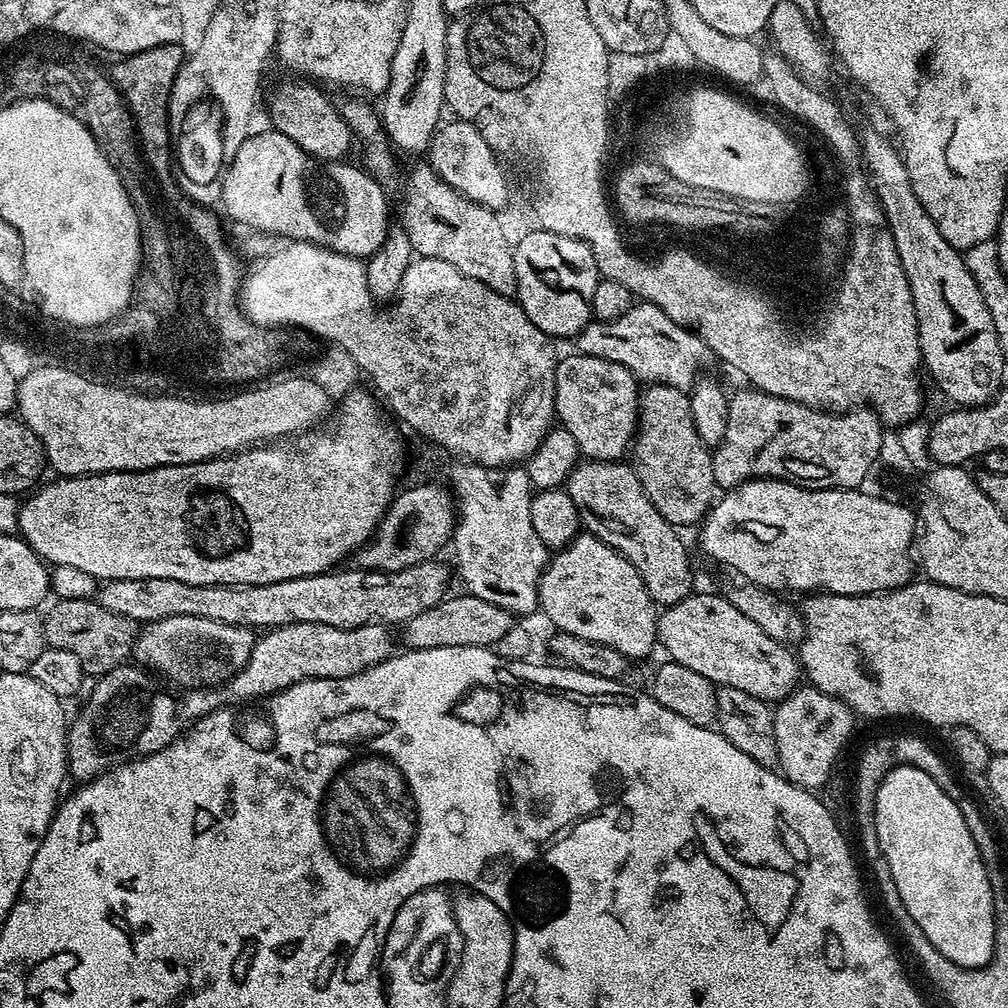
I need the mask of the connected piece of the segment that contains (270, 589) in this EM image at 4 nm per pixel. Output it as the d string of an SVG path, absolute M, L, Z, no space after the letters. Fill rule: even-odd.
M440 558L424 560L418 566L397 572L367 572L364 568L350 566L346 572L329 570L316 576L269 584L198 586L170 578L109 580L99 585L98 602L110 610L110 614L118 614L123 620L133 622L194 614L253 630L271 630L302 622L339 628L357 628L367 624L400 626L405 620L414 618L414 614L422 614L422 610L430 610L430 606L445 599L449 591L448 568L442 561Z

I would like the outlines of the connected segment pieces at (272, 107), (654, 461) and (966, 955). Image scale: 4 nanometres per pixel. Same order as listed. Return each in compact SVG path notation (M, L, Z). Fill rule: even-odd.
M296 82L300 84L280 84L268 100L269 114L272 115L271 127L275 131L286 134L304 151L309 157L317 156L320 160L327 162L340 162L345 159L344 156L354 145L354 133L352 128L344 121L341 116L341 109L331 104L322 93L321 89L310 82Z
M652 382L641 391L640 419L638 431L634 437L634 456L635 452L634 469L640 477L642 489L654 504L654 509L658 510L666 522L672 525L696 523L699 525L707 517L718 489L714 482L712 452L704 445L702 438L698 438L698 430L694 428L692 421L690 399L681 389L672 388L669 384Z
M905 764L888 771L876 795L876 844L878 849L880 848L881 854L884 855L885 861L883 860L883 863L888 869L888 875L894 878L894 886L898 890L898 898L902 898L902 906L906 906L910 918L914 918L914 922L918 922L922 934L926 934L926 938L930 938L934 950L938 950L938 954L942 954L950 962L963 968L984 968L987 966L992 960L992 955L996 952L996 902L992 894L992 878L988 874L988 865L978 854L978 846L958 810L956 801L951 800L944 793L942 786L938 786L938 782L934 782L934 778L930 774Z

